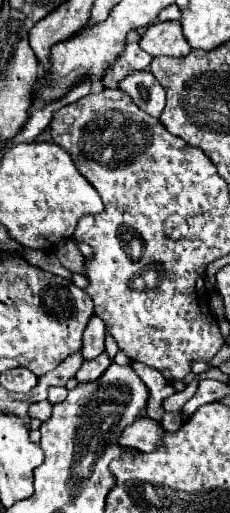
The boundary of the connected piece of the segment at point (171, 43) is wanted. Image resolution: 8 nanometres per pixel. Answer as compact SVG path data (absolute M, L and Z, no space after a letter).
M157 21L147 27L139 41L141 49L149 55L169 55L169 57L185 57L191 47L183 37L183 27L179 21Z

